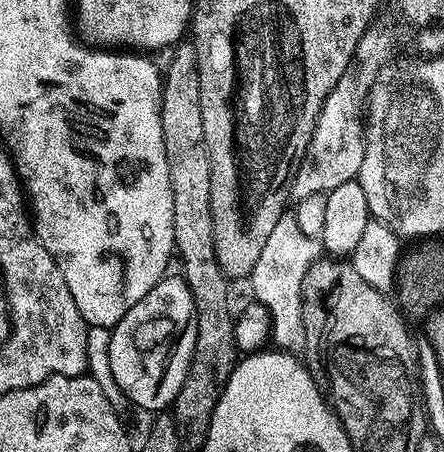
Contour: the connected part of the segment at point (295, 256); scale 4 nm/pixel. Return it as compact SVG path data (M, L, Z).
M285 208L272 227L260 257L252 272L252 285L259 304L266 308L271 319L273 344L287 354L303 354L306 350L306 333L302 325L301 287L307 269L323 254L323 245L317 237L303 233L298 226L293 208Z

